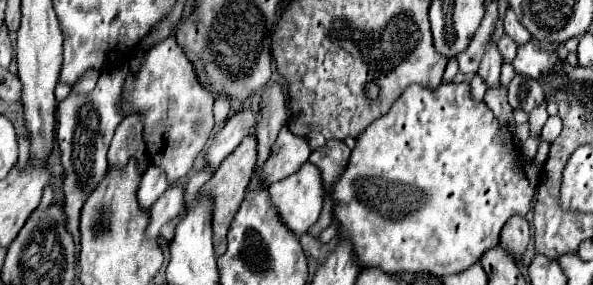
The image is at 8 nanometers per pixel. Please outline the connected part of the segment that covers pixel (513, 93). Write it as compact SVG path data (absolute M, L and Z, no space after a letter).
M515 75L509 85L509 105L519 107L525 113L531 113L535 107L539 107L545 101L543 87L525 75Z

